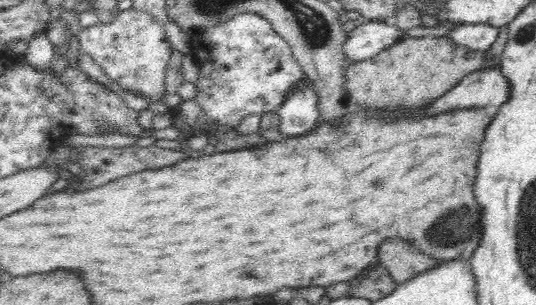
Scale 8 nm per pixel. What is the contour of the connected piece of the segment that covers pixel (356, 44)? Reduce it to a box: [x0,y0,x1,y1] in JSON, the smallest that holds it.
[344,21,403,64]

